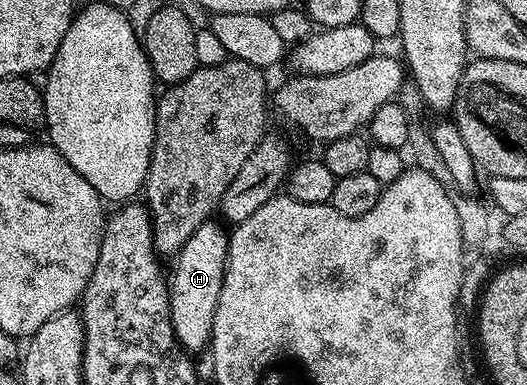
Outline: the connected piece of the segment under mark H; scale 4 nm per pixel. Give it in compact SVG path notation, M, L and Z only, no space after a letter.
M219 220L204 221L175 254L176 266L170 269L168 302L176 344L192 355L199 349L207 350L212 340L214 311L218 307L218 295L222 295L222 279L228 265L229 236L229 230Z

